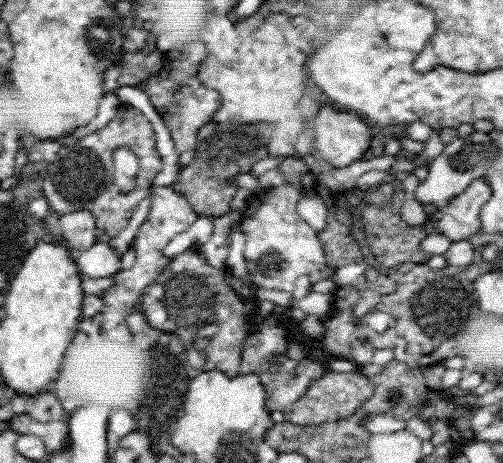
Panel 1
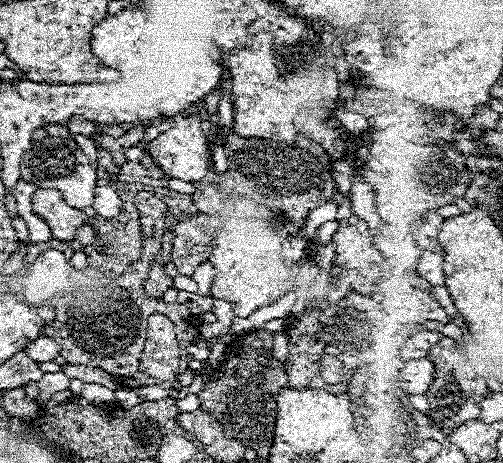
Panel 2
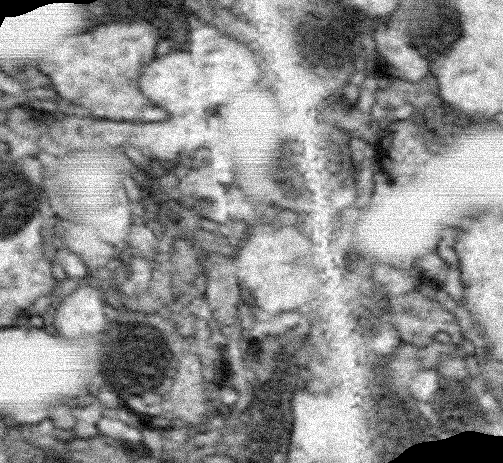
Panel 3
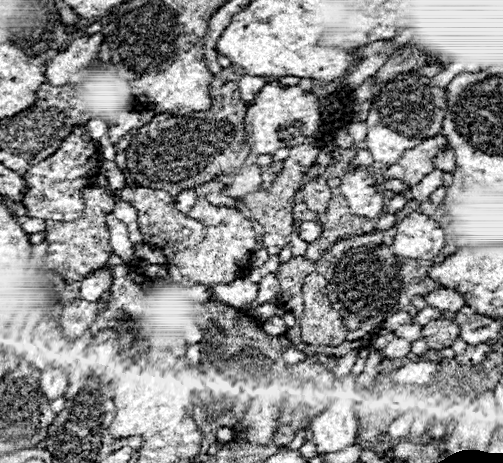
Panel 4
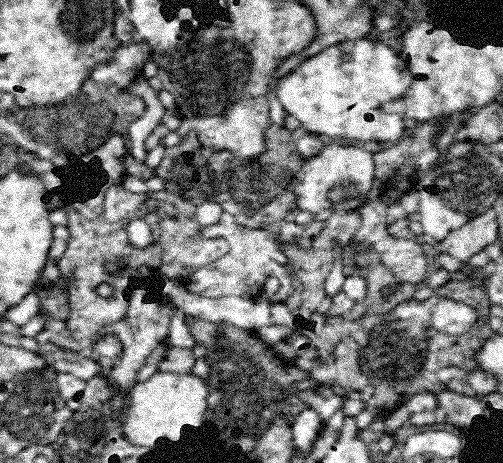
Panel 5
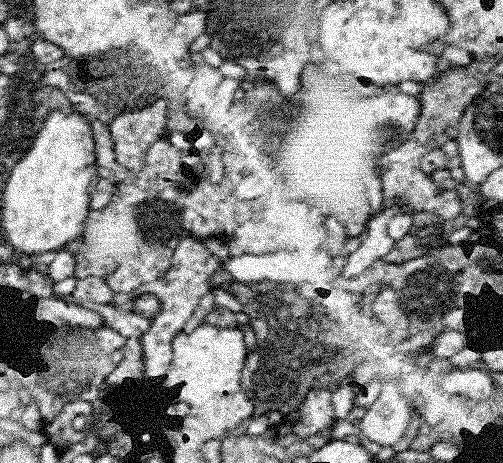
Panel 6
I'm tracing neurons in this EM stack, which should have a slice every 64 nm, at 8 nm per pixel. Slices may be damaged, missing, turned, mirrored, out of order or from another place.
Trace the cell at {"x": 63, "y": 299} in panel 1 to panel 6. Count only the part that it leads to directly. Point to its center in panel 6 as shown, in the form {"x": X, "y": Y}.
{"x": 44, "y": 205}

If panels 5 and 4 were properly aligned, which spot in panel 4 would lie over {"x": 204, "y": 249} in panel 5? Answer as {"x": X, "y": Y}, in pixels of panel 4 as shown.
{"x": 183, "y": 234}

